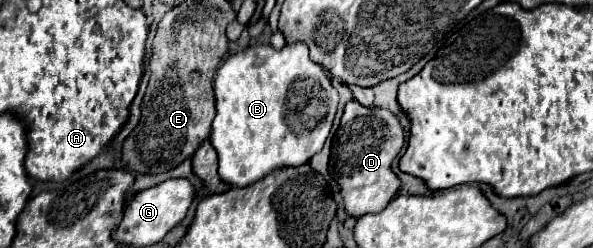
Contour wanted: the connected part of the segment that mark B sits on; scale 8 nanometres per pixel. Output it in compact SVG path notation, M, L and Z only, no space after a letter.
M304 43L284 45L282 49L274 49L272 45L252 45L232 55L216 71L214 91L218 113L212 123L210 143L218 153L220 179L232 187L252 185L274 169L308 163L322 149L338 107L338 91L332 87L324 69L310 61Z

